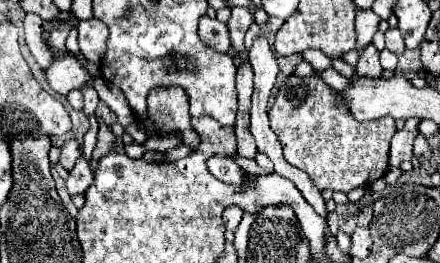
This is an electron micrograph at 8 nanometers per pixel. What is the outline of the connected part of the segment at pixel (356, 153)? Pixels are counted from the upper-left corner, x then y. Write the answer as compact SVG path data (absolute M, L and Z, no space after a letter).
M289 75L277 93L269 111L271 129L283 145L283 157L289 165L305 171L321 191L333 189L349 193L359 185L383 177L389 167L389 143L395 133L391 117L373 123L359 123L339 105L337 95L317 75Z

